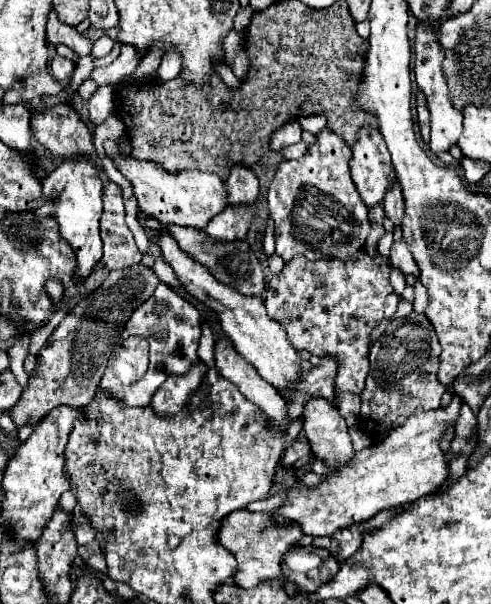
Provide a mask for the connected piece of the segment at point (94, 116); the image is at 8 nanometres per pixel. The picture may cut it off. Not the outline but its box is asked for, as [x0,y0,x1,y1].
[88,85,115,127]

